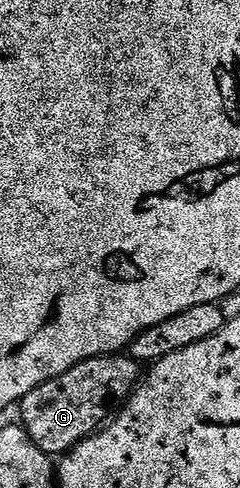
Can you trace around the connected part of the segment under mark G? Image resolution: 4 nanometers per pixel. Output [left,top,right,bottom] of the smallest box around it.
[18,353,142,457]

